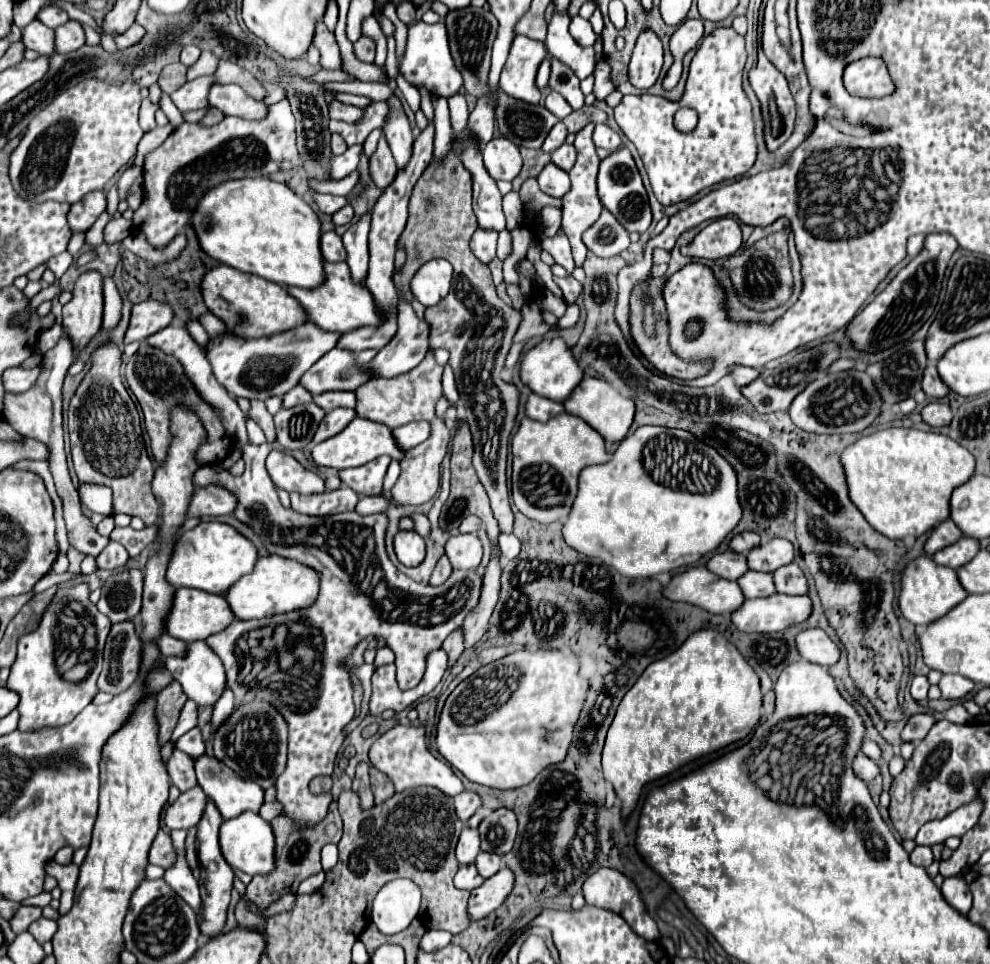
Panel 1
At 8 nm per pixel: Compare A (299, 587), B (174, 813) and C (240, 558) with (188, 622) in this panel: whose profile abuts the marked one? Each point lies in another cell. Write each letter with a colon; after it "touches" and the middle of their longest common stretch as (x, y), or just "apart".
A: touches (229, 606)
B: apart
C: touches (201, 590)

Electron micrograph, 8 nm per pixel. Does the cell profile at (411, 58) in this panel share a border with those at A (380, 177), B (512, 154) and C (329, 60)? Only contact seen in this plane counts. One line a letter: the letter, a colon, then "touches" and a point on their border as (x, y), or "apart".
A: apart
B: apart
C: apart

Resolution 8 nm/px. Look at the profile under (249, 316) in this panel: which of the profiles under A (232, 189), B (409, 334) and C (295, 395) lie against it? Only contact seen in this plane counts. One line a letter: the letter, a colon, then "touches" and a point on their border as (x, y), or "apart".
A: touches (253, 274)
B: apart
C: apart

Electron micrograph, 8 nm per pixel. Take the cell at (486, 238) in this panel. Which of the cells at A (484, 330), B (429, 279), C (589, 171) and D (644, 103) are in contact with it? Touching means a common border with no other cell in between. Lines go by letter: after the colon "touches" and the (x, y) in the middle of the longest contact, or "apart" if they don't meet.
A: touches (472, 251)
B: apart
C: apart
D: apart

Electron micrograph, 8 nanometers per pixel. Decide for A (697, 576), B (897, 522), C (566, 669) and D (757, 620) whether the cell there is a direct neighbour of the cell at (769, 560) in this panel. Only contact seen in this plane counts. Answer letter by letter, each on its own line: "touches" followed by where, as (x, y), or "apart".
A: apart
B: apart
C: apart
D: apart

